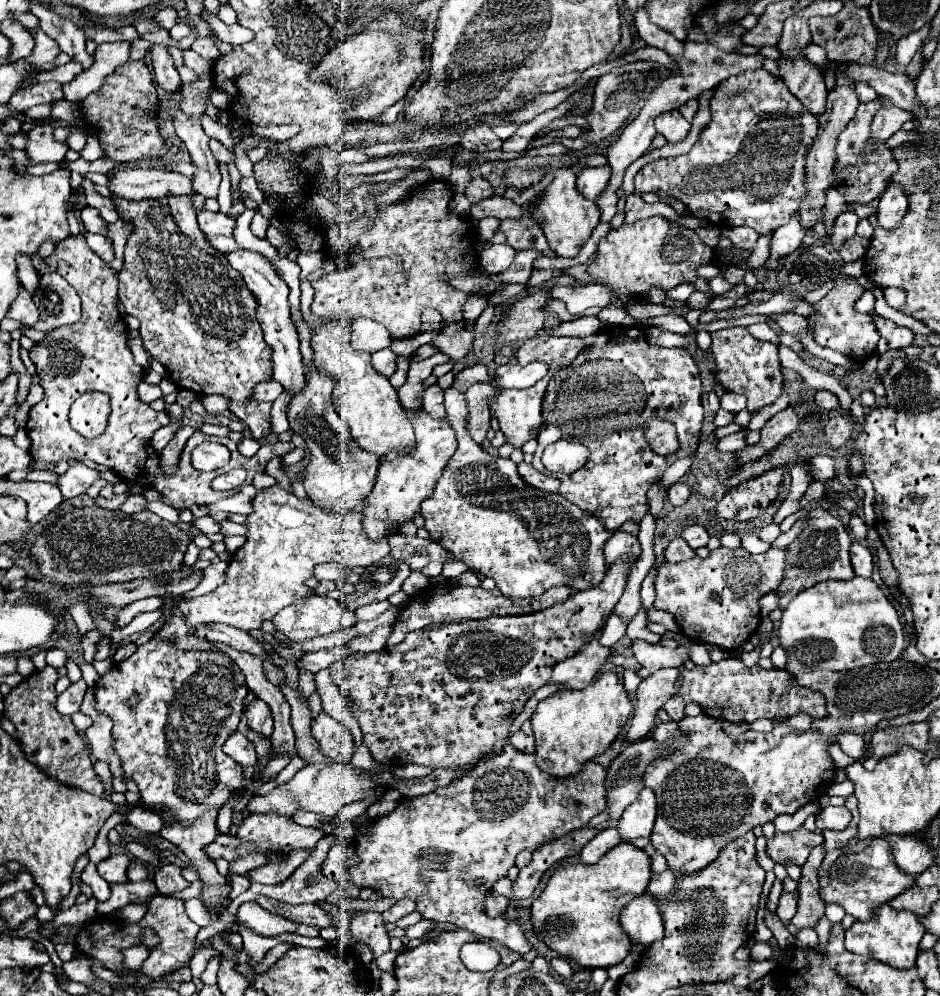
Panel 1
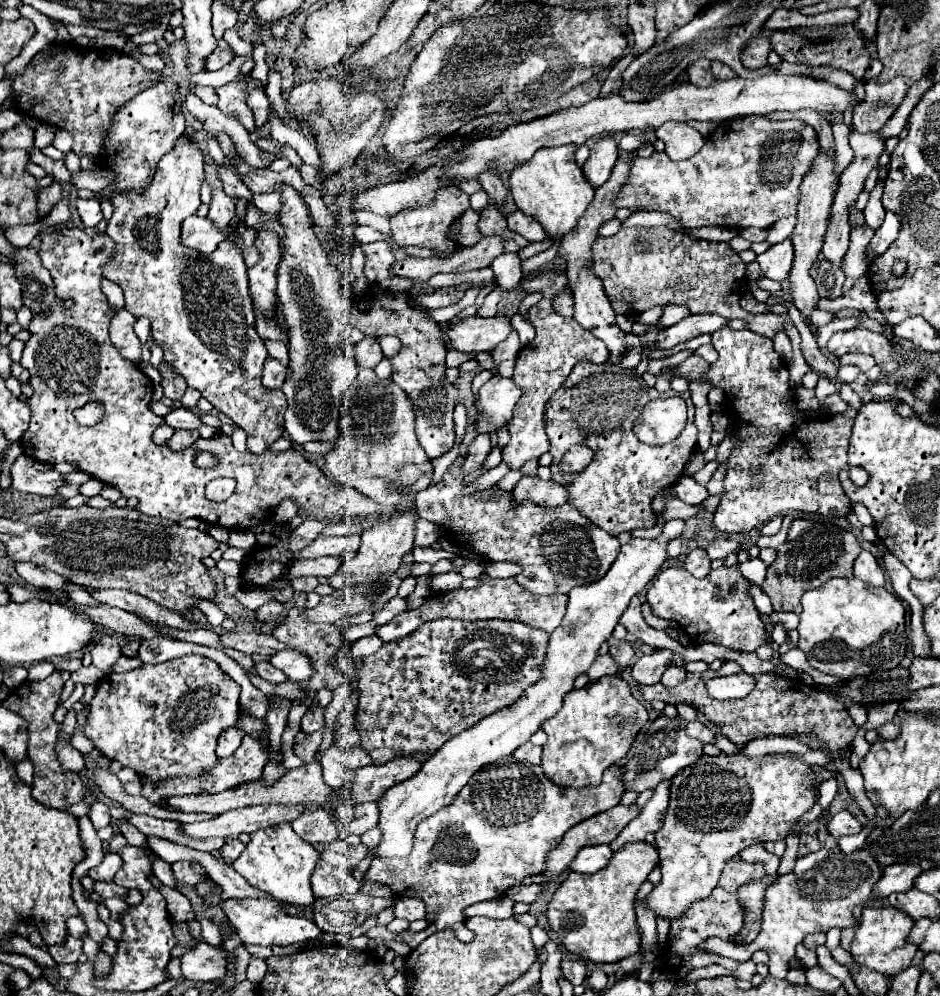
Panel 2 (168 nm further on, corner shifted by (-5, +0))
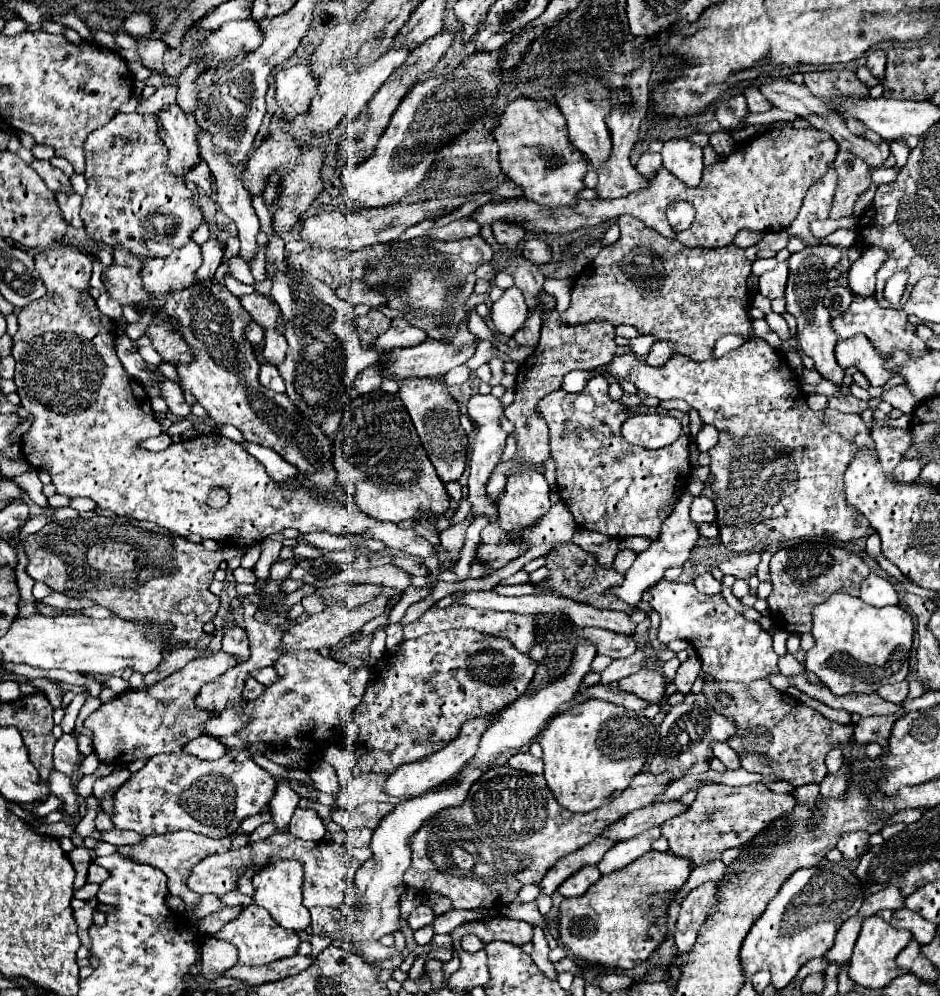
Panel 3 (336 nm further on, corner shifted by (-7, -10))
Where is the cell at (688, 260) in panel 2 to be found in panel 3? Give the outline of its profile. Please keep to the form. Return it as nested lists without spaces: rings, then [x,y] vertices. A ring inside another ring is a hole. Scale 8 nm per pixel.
[[[622,220],[620,224],[620,238],[618,242],[602,248],[602,252],[578,274],[574,284],[572,284],[571,300],[568,310],[564,310],[560,314],[560,320],[566,322],[566,326],[580,326],[582,322],[594,322],[594,320],[604,320],[604,322],[610,322],[614,326],[618,324],[630,324],[634,328],[640,330],[640,334],[654,334],[658,336],[658,340],[672,340],[678,344],[678,352],[684,354],[694,360],[694,362],[702,362],[702,360],[708,360],[714,344],[718,338],[726,336],[726,334],[740,334],[744,336],[746,340],[752,338],[752,324],[748,326],[748,306],[750,306],[750,296],[748,296],[748,288],[746,288],[746,280],[750,276],[750,270],[752,270],[752,262],[746,260],[744,256],[744,250],[742,248],[736,248],[736,246],[724,246],[724,248],[688,248],[676,240],[668,240],[664,236],[660,236],[658,232],[654,232],[652,228],[646,228],[646,226],[640,226],[638,220]]]

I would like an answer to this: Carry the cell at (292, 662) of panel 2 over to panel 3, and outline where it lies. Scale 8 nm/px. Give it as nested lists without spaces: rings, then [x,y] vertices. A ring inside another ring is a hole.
[[[272,666],[260,668],[260,670],[252,672],[250,676],[252,676],[252,678],[256,678],[260,684],[266,684],[266,686],[270,686],[270,684],[274,684],[274,682],[278,680],[278,672],[276,672]]]

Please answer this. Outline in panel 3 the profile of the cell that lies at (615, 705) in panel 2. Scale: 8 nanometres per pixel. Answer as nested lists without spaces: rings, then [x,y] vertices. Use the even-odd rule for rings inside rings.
[[[590,698],[556,714],[546,730],[540,734],[540,746],[544,750],[544,778],[554,798],[570,812],[590,812],[600,808],[608,798],[624,790],[630,784],[630,778],[642,770],[654,734],[654,724],[642,714],[630,714],[630,710],[626,710],[624,706],[614,706],[606,700]]]

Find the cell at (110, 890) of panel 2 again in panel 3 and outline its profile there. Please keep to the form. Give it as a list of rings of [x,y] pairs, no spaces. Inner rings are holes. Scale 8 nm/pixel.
[[[86,882],[80,890],[74,892],[74,896],[76,896],[78,900],[86,900],[86,902],[88,902],[88,900],[94,900],[94,902],[98,904],[98,890],[100,890],[98,884],[88,884],[88,882]]]

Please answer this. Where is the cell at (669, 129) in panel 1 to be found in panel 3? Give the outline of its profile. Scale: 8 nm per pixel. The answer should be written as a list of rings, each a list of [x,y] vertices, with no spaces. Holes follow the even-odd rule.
[[[666,140],[662,148],[664,168],[688,186],[698,186],[704,170],[702,148],[690,140]]]

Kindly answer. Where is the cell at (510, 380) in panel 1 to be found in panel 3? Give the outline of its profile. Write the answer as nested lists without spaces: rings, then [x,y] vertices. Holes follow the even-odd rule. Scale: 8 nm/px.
[[[476,394],[468,400],[470,406],[470,420],[476,424],[476,434],[474,434],[474,442],[472,442],[472,452],[470,452],[470,478],[468,478],[468,500],[472,502],[472,510],[476,516],[488,514],[492,522],[496,522],[496,504],[492,504],[486,498],[486,482],[490,478],[490,472],[496,468],[496,464],[500,462],[500,456],[504,452],[506,446],[506,438],[508,434],[502,428],[502,414],[504,414],[504,406],[500,402],[500,398],[492,396],[492,394]]]

